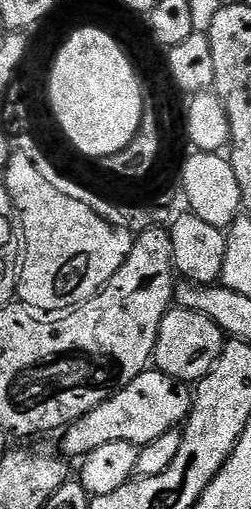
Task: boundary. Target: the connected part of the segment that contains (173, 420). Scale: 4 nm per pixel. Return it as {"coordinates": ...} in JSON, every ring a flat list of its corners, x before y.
{"coordinates":[[147,370,69,425,62,444,71,457,74,455,77,458,85,457,87,452,100,446,108,446,108,442,132,442,145,446,156,442,160,434,175,431,189,417,191,403,191,389,183,381,157,370]]}

